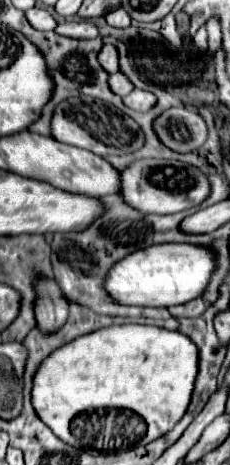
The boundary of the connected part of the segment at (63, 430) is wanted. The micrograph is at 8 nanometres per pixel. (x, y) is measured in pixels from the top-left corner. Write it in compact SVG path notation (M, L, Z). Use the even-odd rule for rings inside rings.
M111 325L93 331L89 335L77 337L75 341L63 345L63 349L57 349L47 361L43 361L43 365L35 375L35 385L31 393L33 407L45 421L45 425L51 427L51 431L59 439L69 441L71 445L77 445L77 437L73 435L71 429L71 421L77 415L109 407L129 409L139 413L147 423L143 443L151 443L161 435L165 435L167 431L171 431L185 415L195 389L197 373L199 373L199 347L187 335L153 325Z

